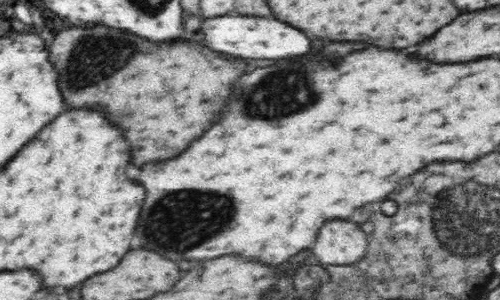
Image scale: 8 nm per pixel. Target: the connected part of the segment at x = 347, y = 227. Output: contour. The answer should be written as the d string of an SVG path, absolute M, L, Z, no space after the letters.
M326 221L312 249L320 264L349 268L366 257L369 236L356 223Z

